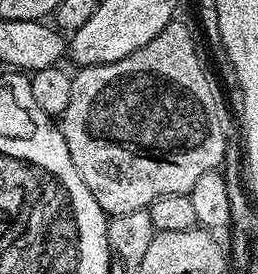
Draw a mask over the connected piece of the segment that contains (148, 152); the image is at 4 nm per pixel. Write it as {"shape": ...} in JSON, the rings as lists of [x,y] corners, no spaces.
{"shape":[[[173,19],[165,29],[158,31],[158,35],[154,35],[154,39],[150,39],[150,43],[146,43],[146,47],[134,51],[126,59],[118,59],[114,63],[105,65],[86,65],[79,72],[80,74],[77,72],[73,76],[70,104],[66,107],[64,116],[59,118],[58,128],[60,134],[66,139],[66,147],[70,151],[70,159],[74,159],[74,167],[78,167],[78,175],[82,175],[82,183],[90,187],[94,199],[98,199],[98,207],[102,207],[105,213],[117,217],[126,211],[147,209],[154,203],[154,199],[162,195],[189,194],[201,175],[219,170],[223,166],[226,155],[226,136],[223,131],[222,111],[230,105],[224,99],[226,93],[217,74],[211,68],[208,70],[204,66],[204,61],[196,50],[196,41],[192,38],[191,31],[180,22],[180,19]]]}

